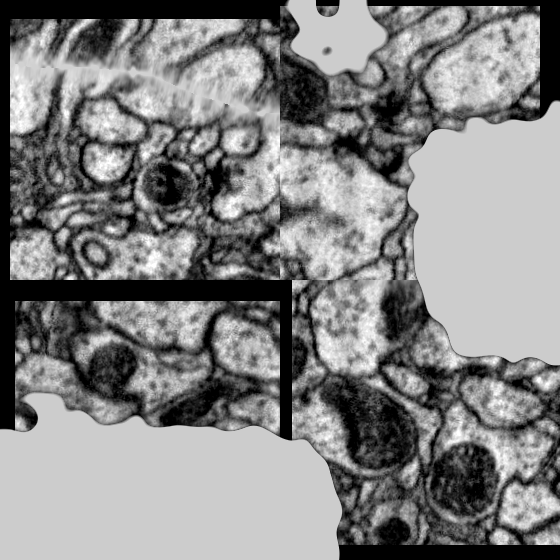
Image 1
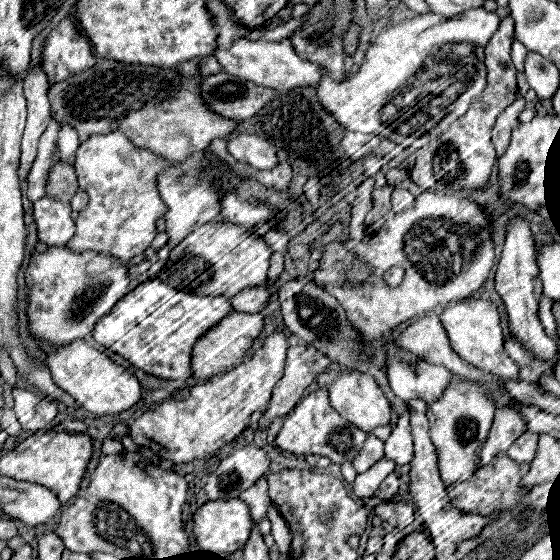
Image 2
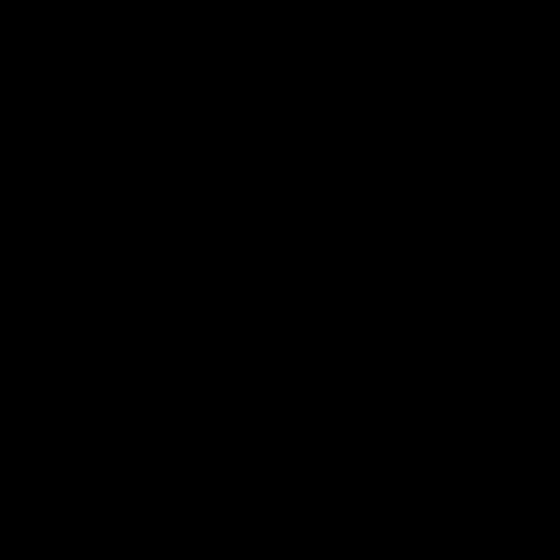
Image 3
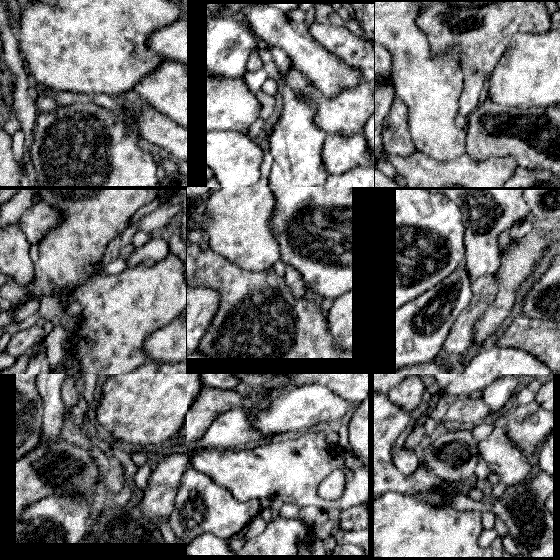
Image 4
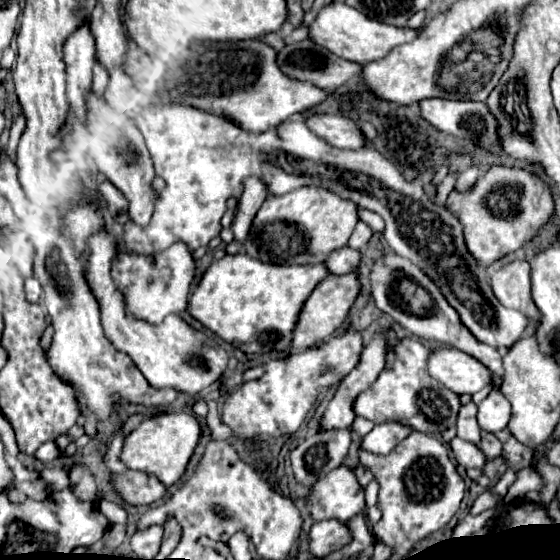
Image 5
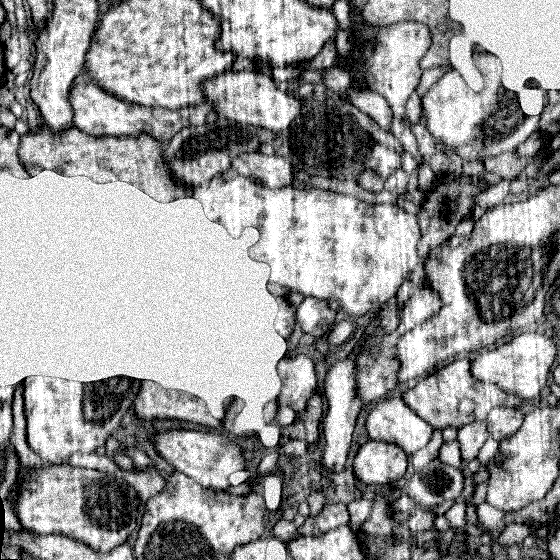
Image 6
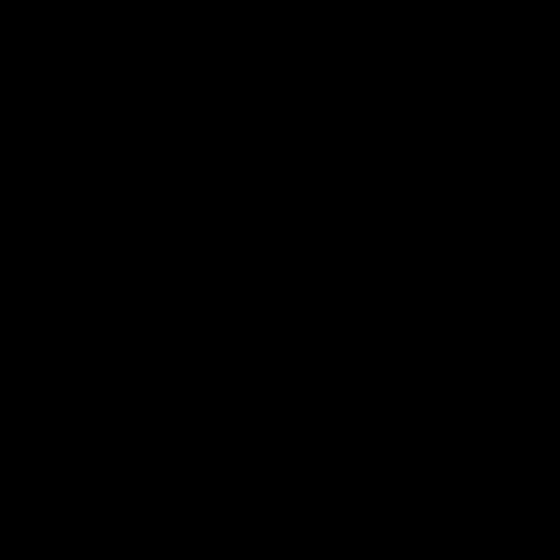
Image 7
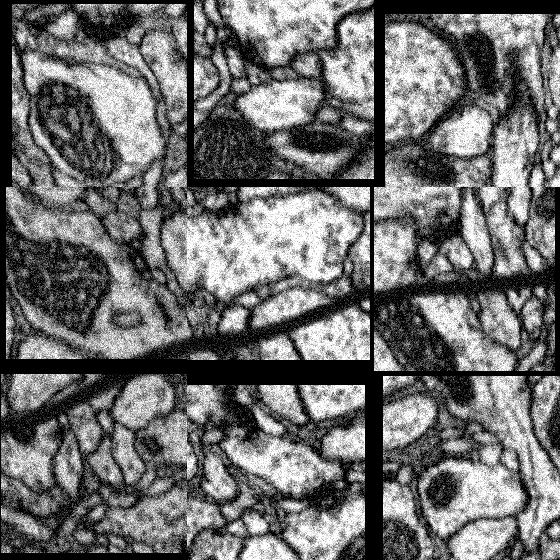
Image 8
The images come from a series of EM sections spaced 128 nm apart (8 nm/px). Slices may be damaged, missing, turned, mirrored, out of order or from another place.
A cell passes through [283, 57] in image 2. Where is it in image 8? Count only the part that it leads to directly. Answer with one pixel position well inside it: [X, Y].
[282, 105]

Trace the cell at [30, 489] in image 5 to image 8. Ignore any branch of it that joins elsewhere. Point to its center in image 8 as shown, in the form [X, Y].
[550, 550]

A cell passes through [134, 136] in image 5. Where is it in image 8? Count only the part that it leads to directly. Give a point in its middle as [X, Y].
[441, 265]

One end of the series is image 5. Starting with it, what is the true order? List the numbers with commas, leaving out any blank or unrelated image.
5, 2, 8, 6, 1, 4

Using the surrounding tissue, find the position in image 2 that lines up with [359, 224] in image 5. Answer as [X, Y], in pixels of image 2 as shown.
[287, 257]

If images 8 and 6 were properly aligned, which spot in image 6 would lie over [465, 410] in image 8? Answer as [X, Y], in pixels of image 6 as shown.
[98, 426]

